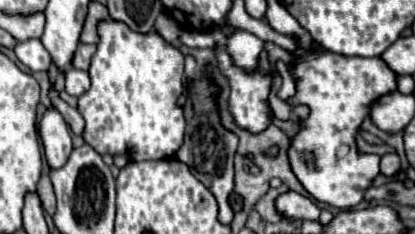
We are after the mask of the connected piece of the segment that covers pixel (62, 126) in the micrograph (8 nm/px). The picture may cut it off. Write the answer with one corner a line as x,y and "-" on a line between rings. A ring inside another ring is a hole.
49,106
39,122
39,136
45,148
45,158
49,162
51,168
61,168
73,146
71,146
71,134
69,134
69,126
63,120
63,116
59,114
59,110
55,110
55,106

